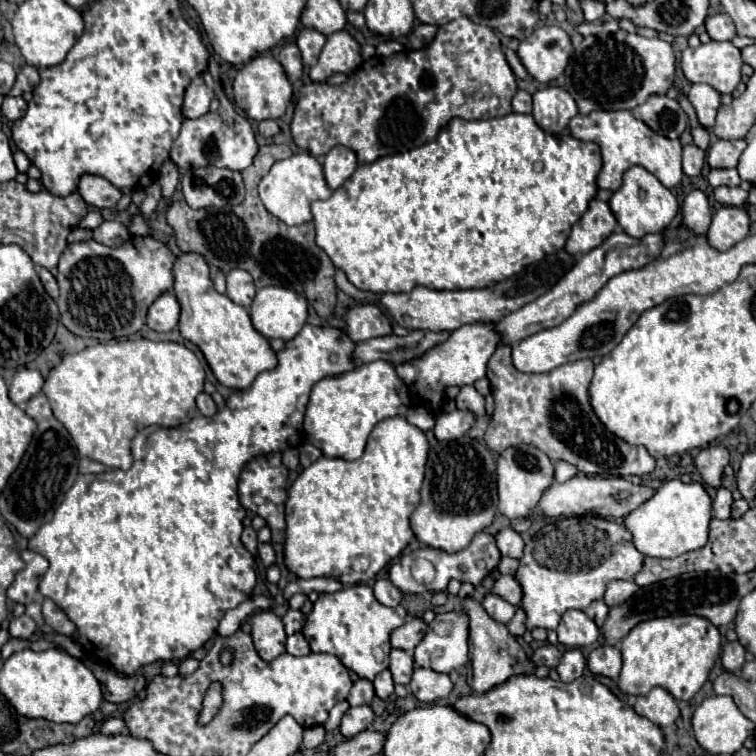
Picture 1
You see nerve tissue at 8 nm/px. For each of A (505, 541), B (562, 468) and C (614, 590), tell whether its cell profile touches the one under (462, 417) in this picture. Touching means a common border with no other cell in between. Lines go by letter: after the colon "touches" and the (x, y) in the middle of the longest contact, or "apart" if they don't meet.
A: apart
B: apart
C: apart

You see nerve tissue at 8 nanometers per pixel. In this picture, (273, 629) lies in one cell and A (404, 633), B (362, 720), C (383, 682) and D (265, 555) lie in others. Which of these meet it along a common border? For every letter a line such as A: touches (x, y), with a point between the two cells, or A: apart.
A: apart
B: apart
C: apart
D: apart

